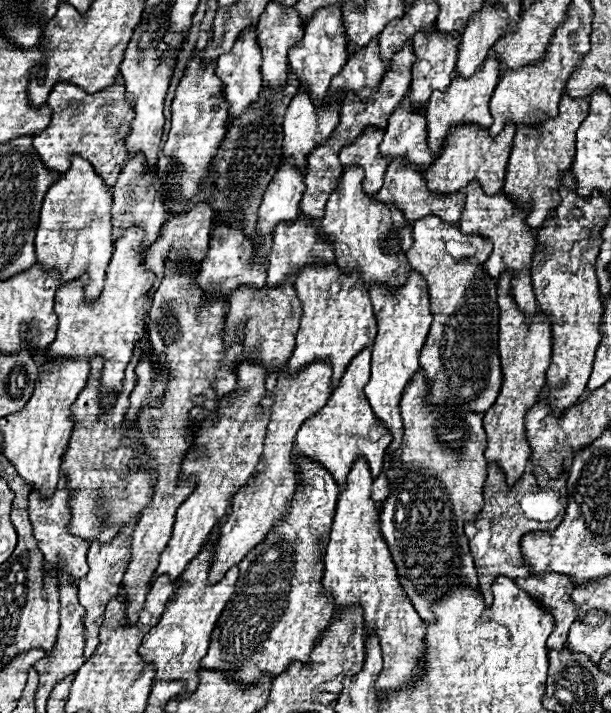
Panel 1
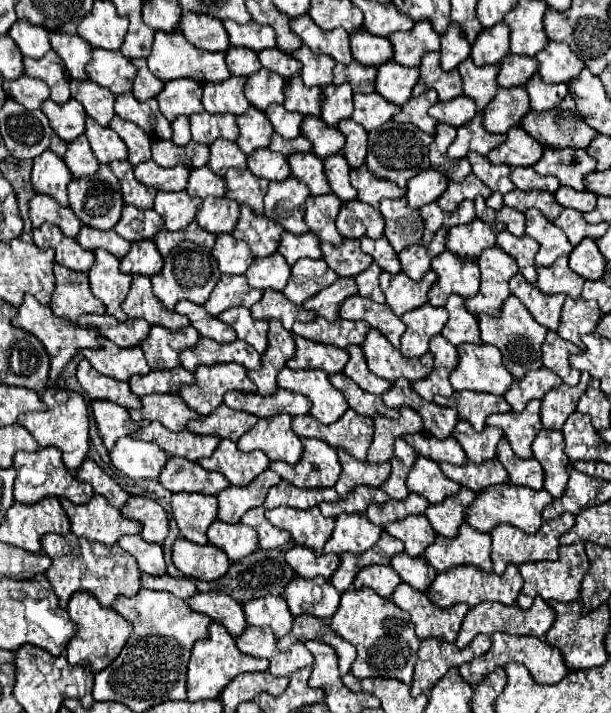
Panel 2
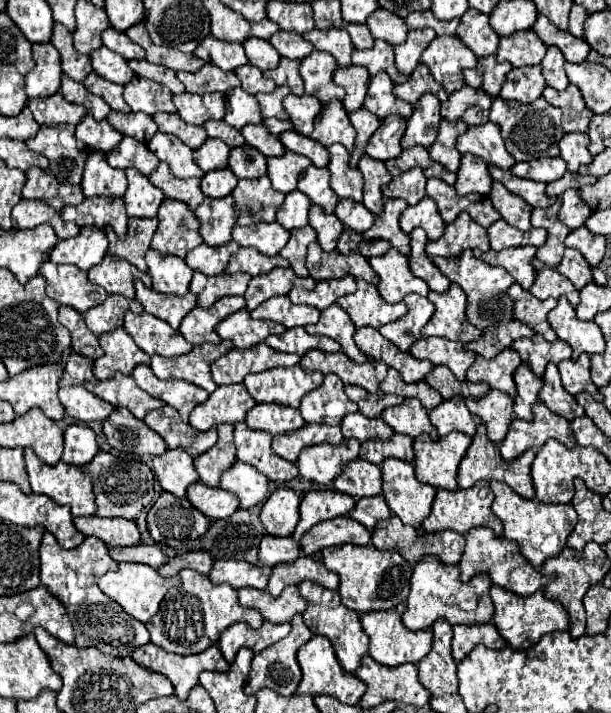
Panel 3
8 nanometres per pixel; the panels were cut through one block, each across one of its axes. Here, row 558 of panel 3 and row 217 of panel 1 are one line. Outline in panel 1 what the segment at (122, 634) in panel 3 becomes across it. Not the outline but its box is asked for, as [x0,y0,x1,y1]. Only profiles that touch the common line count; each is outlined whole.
[36,156,114,302]

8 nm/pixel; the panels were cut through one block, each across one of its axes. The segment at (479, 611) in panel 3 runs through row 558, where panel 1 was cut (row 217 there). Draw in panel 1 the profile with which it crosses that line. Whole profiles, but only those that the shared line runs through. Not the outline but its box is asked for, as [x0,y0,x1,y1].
[406,216,502,412]

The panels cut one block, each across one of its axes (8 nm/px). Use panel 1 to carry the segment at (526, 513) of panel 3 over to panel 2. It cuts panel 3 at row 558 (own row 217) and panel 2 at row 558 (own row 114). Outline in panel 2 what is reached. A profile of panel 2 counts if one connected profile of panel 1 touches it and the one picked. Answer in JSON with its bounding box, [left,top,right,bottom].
[516,542,588,610]

